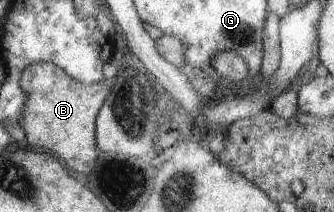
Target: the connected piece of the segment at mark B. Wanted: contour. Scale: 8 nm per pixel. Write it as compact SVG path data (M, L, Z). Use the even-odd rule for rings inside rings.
M47 60L29 65L21 75L20 85L27 95L20 118L27 142L35 148L44 148L59 159L62 158L71 170L89 176L95 161L102 156L96 145L96 118L109 94L110 82L101 80L96 83L82 83L71 78L62 67L55 66L55 63Z

